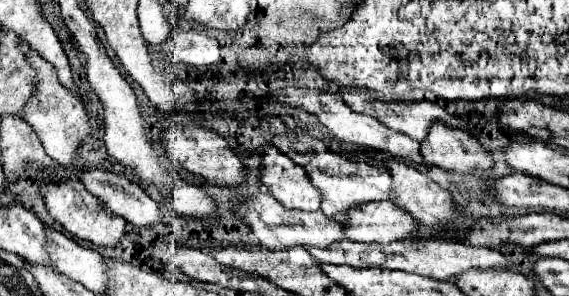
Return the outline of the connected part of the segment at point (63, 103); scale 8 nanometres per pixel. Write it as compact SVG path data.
M21 42L19 50L25 54L27 62L37 70L33 96L23 106L21 116L35 130L35 134L39 136L45 152L55 162L59 162L61 166L71 166L73 160L75 160L77 148L83 144L83 140L87 140L91 136L91 130L93 130L93 126L91 126L91 122L89 122L89 118L85 114L83 102L81 102L81 98L75 92L71 92L69 88L61 86L61 82L57 80L55 68L47 60L43 60L27 42Z

